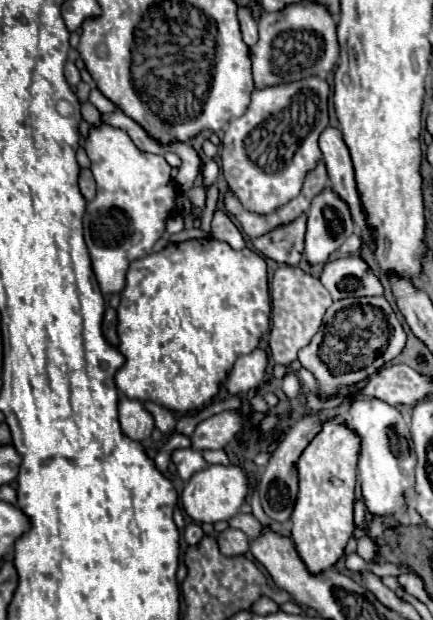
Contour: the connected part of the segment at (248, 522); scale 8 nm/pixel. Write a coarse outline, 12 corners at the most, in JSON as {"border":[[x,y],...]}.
{"border":[[243,513],[229,519],[229,527],[241,529],[249,541],[263,531],[253,515]]}

